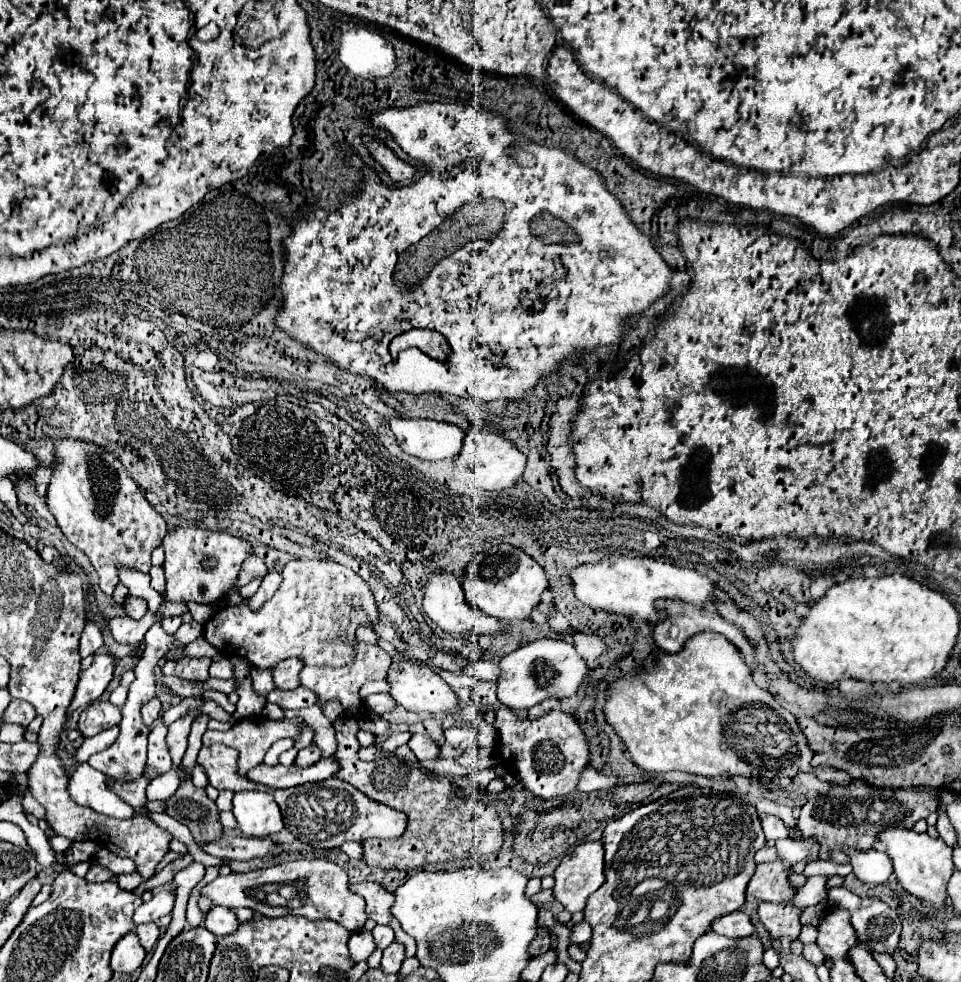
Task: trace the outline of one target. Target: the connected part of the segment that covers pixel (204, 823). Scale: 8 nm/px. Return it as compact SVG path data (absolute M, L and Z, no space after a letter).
M177 766L179 788L177 792L165 800L165 812L183 822L197 842L213 842L223 836L223 826L219 824L219 810L213 800L207 798L203 788L195 788L191 782L191 774Z

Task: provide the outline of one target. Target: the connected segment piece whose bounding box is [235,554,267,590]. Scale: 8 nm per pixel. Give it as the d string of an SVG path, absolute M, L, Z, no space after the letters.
M253 554L253 556L247 556L245 564L241 566L241 572L239 572L235 590L239 590L241 586L245 586L253 576L263 576L263 574L267 574L267 566L263 564L263 560L257 558L255 554Z

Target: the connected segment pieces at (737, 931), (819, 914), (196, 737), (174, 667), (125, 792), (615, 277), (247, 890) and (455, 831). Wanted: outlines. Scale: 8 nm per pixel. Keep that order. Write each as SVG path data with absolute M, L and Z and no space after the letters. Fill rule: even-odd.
M741 910L713 920L711 930L717 934L723 934L723 936L729 936L729 938L743 938L743 936L751 936L755 932L749 916Z
M821 902L821 904L817 904L817 906L805 908L805 912L801 914L801 924L813 924L813 926L817 926L817 922L823 918L825 904L827 904L827 902Z
M199 716L195 722L193 722L193 728L191 728L191 734L188 737L187 750L185 756L183 756L183 762L187 766L187 770L191 772L195 762L197 762L197 756L202 748L202 738L207 731L207 722L209 718L207 716Z
M183 658L177 662L167 662L161 670L163 674L173 674L189 682L205 682L209 678L209 668L211 658Z
M141 776L141 778L137 778L137 780L125 782L125 784L121 784L121 782L111 782L111 788L113 788L113 792L117 792L127 804L131 804L135 810L143 812L143 810L145 810L143 804L147 802L147 796L145 796L147 784L149 784L149 780L147 780L145 776Z
M421 102L413 108L387 108L383 112L377 112L371 116L371 124L385 128L393 134L395 142L411 156L417 158L421 162L425 162L429 166L429 172L415 184L411 186L401 186L401 188L387 188L379 182L377 174L363 166L363 162L355 156L353 150L349 150L349 146L345 146L343 150L347 152L347 162L361 166L365 170L365 186L363 190L353 196L351 200L347 200L339 212L329 212L319 208L305 216L301 222L295 222L293 226L293 234L283 242L287 254L285 254L285 276L283 276L283 292L285 292L285 308L277 314L277 326L287 332L289 336L293 336L295 340L311 346L315 352L327 356L333 360L333 364L353 372L353 374L361 374L361 376L371 376L375 382L379 382L385 390L391 392L449 392L461 398L469 398L469 396L477 396L481 400L497 400L497 398L521 398L525 394L527 388L533 388L539 378L543 378L545 374L549 374L551 370L557 370L557 364L571 354L577 354L577 350L591 350L597 346L607 346L607 344L617 344L621 342L623 332L627 332L627 316L629 314L639 314L645 308L649 308L657 298L661 298L667 288L669 288L669 280L673 276L671 268L665 264L665 260L659 256L659 252L653 248L651 240L641 234L641 230L629 220L627 212L623 210L623 206L617 202L617 198L607 192L601 176L583 166L581 162L577 162L575 158L567 156L565 152L557 150L557 148L545 148L539 144L531 144L529 140L525 140L519 134L511 134L505 126L505 122L499 116L491 116L491 114L479 114L471 108L463 108L457 104L429 104L429 102ZM525 152L531 154L531 166L523 168L521 162L517 160L517 156ZM467 162L475 162L475 168L467 170ZM487 198L497 198L505 204L505 218L503 218L503 230L499 230L493 236L487 238L473 238L473 240L461 240L463 244L455 244L453 238L445 238L445 232L441 236L441 232L433 232L449 214L453 214L457 208L461 208L463 204L481 204ZM483 304L483 322L465 322L465 320L473 320L473 308L481 310ZM413 328L423 328L423 330L437 330L439 334L443 334L447 338L447 344L451 348L449 356L445 362L437 362L429 356L425 356L423 352L417 354L409 354L409 352L401 352L395 358L391 358L389 354L389 344L395 336L409 332Z
M303 858L263 870L251 870L245 874L219 876L211 884L207 884L201 890L201 894L209 896L213 904L227 908L245 906L267 918L277 918L291 912L293 916L301 914L309 920L323 920L323 918L335 920L349 932L361 930L363 924L367 922L365 900L361 900L361 896L349 890L347 872L339 868L335 862L325 858Z
M341 716L333 722L337 736L337 752L335 758L341 764L339 778L347 780L359 792L369 796L371 800L385 804L393 810L407 812L407 828L405 834L397 840L363 840L363 860L369 866L377 866L383 870L415 870L423 864L431 862L447 862L447 860L465 860L479 858L483 854L495 854L503 846L505 830L501 826L501 818L497 810L475 796L463 798L459 794L457 784L447 778L423 772L415 766L407 766L399 758L377 758L373 762L363 762L357 756L360 748L355 732L359 724L351 716Z

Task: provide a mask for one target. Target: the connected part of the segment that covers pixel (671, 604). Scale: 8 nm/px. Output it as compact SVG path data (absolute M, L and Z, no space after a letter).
M665 600L665 604L657 604L657 608L661 608L661 612L665 612L665 622L661 624L653 624L653 638L655 638L655 644L665 650L665 652L679 652L681 646L697 632L703 632L703 630L711 630L711 632L717 632L717 634L723 634L727 640L731 640L731 644L735 644L739 648L739 652L743 654L745 658L745 664L755 672L757 664L755 664L755 648L747 642L745 636L741 636L743 632L727 622L725 618L717 616L717 612L709 612L707 608L697 608L695 604L681 604L681 600Z

